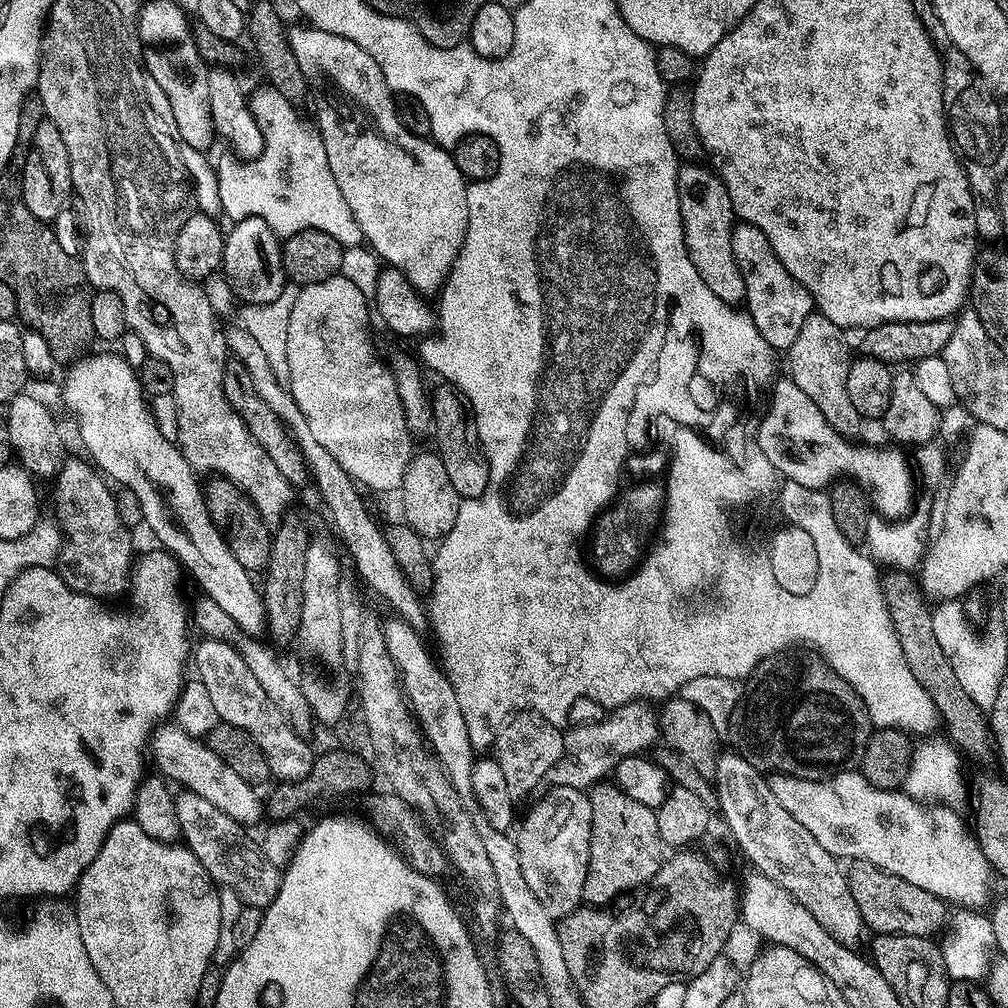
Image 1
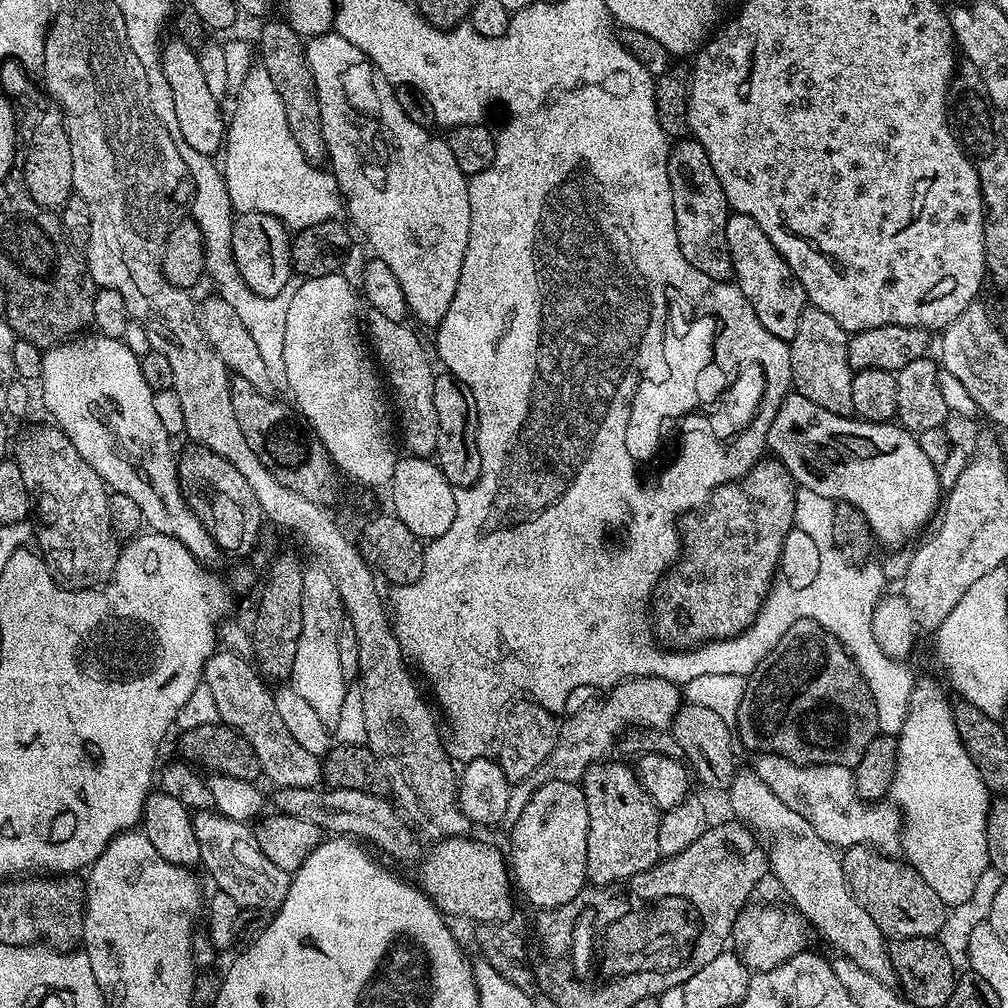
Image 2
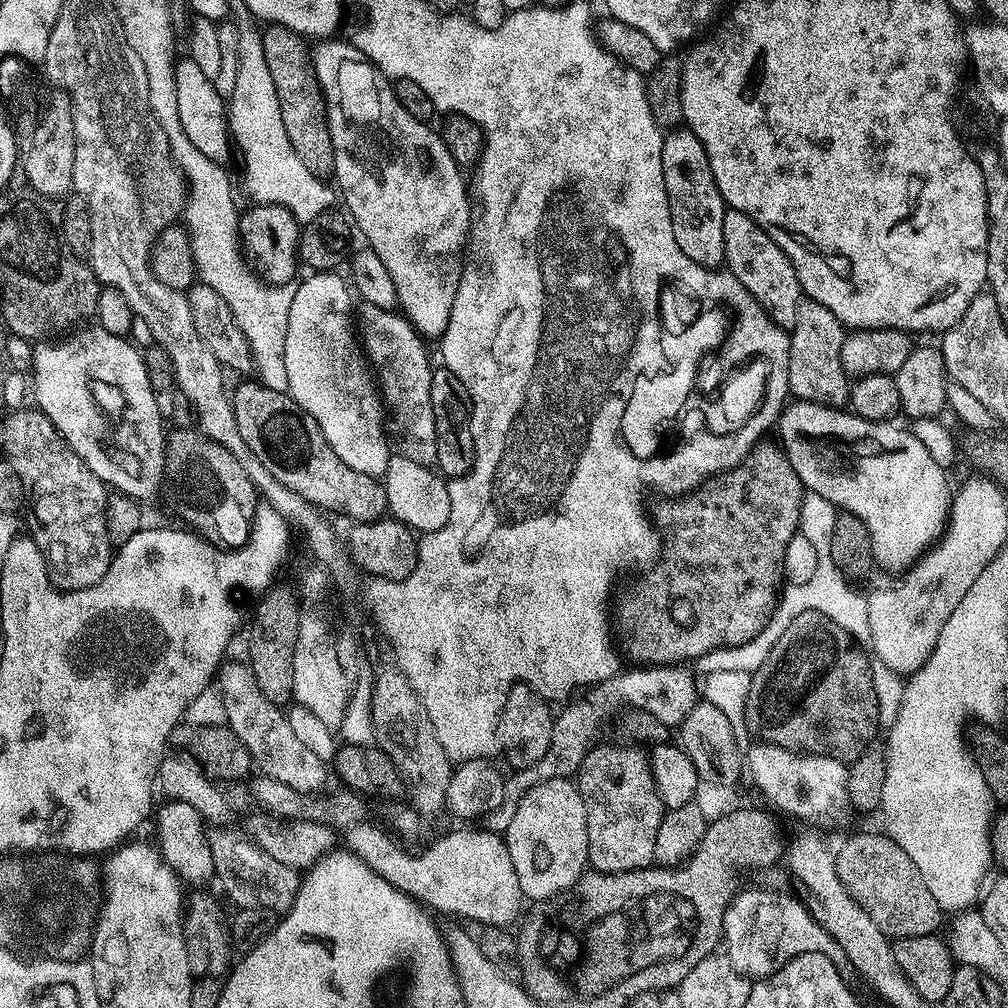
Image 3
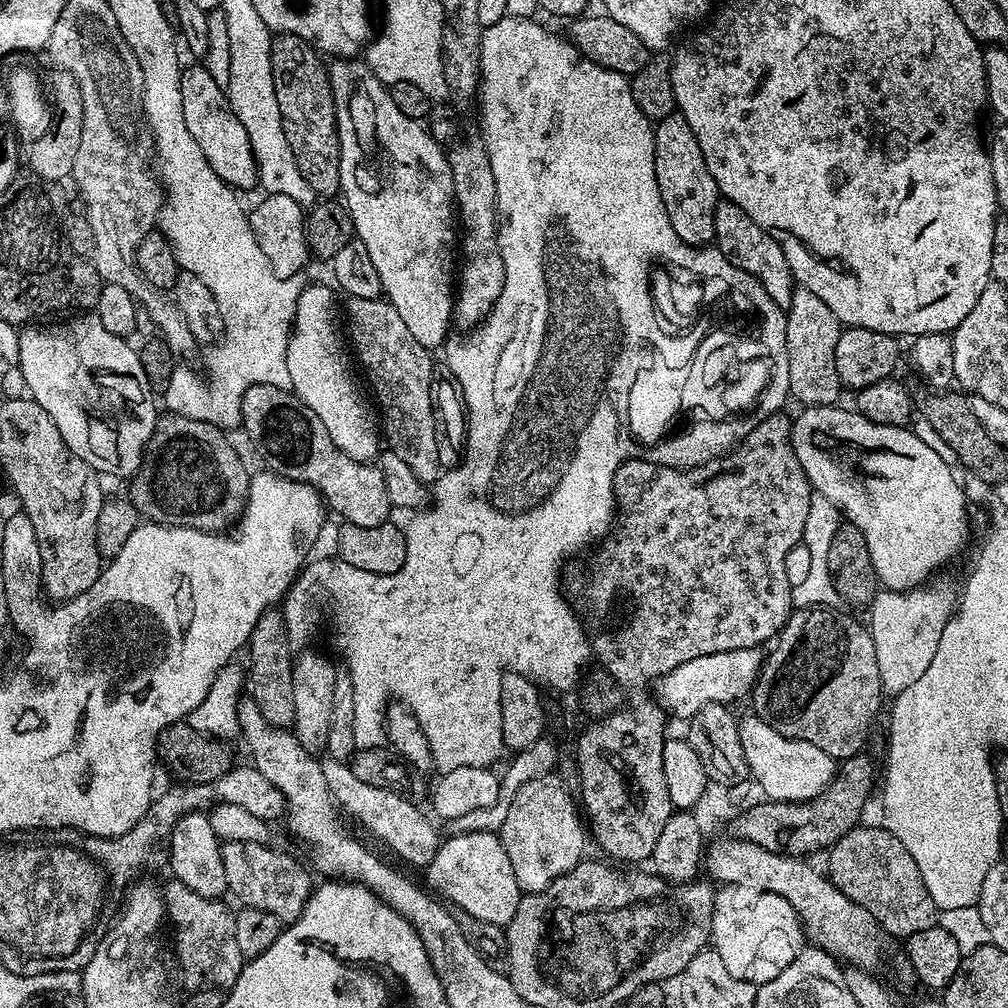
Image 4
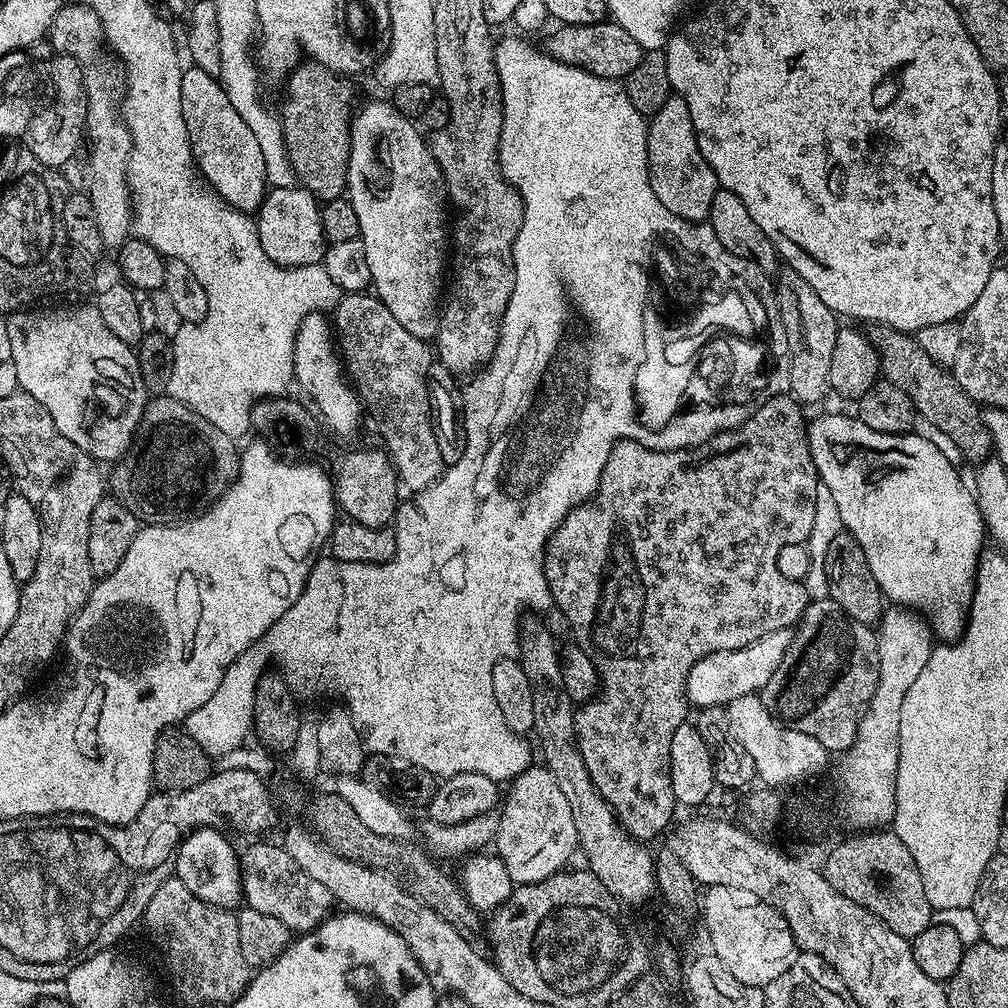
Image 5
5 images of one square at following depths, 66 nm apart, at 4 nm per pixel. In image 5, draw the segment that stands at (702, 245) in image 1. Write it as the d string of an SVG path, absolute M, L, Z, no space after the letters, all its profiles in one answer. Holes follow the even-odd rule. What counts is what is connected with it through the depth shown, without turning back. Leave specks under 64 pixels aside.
M673 94L666 102L662 102L647 124L651 143L649 174L660 200L674 212L679 212L680 216L695 217L699 222L707 221L718 185L710 162L702 158L694 122L690 122L690 106L686 106L680 96Z

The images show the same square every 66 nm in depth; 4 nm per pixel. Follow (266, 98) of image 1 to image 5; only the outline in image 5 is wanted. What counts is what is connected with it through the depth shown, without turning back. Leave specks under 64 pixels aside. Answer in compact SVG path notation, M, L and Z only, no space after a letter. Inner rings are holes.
M218 42L221 72L218 77L221 86L226 90L226 98L238 110L238 115L246 126L250 126L258 147L262 149L262 159L266 162L268 183L272 188L290 188L297 183L292 163L288 161L288 151L284 145L284 126L279 115L276 116L264 105L264 96L260 93L262 73L259 63L254 59L254 44L222 44Z

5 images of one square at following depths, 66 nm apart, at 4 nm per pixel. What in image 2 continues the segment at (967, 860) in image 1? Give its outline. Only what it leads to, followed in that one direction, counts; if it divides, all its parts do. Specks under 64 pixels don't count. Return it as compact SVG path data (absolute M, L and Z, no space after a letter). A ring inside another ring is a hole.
M765 752L755 757L754 771L766 786L794 814L802 814L810 826L814 826L814 834L822 838L827 844L832 845L837 850L853 848L856 844L867 844L885 854L896 854L902 848L902 817L899 808L891 802L869 802L861 800L856 792L856 777L853 769L844 768L840 764L796 764L792 760L787 760L784 756L777 756L775 752Z

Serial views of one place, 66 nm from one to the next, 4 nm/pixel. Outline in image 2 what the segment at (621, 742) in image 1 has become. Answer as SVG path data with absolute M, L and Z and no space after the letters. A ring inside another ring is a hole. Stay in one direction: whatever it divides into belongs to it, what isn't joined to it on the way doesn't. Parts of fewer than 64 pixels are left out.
M637 676L629 680L624 680L620 684L616 684L614 694L610 696L610 700L602 700L600 708L584 708L576 714L568 717L565 721L559 723L559 738L554 746L554 750L550 752L550 758L546 758L538 769L534 770L526 779L519 780L512 784L509 801L506 804L506 813L503 815L502 822L505 827L511 828L518 822L518 817L526 808L526 803L533 797L534 790L540 789L548 781L564 781L579 783L586 770L597 761L605 759L617 745L618 737L628 728L633 726L650 726L655 729L667 730L671 727L671 722L677 714L677 710L681 708L684 696L681 687L676 683L658 678L657 676Z

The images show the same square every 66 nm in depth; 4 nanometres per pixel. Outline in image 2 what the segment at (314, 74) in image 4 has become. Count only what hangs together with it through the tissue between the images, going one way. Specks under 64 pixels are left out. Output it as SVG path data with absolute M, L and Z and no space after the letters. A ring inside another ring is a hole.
M287 19L267 20L263 21L265 24L260 28L259 63L274 81L277 101L286 106L286 122L290 122L294 138L300 143L309 160L323 161L326 149L322 134L322 110L318 102L318 90L314 86L314 74L310 74L310 66L306 62L305 41L288 25Z

